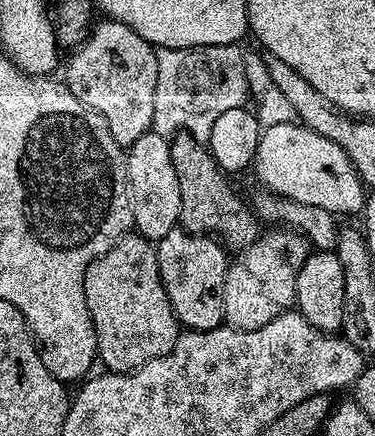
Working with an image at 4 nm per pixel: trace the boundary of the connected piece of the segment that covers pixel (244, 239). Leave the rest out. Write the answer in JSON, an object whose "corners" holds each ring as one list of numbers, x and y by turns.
{"corners":[[179,133,170,140,173,169,177,169,177,186,181,189,181,213,179,221,184,231,193,235,210,235,219,240,228,252,238,253,244,251,253,241,257,241,261,234,261,223,254,210,243,204,243,199,231,188,228,176,217,165,210,150,194,134]]}

